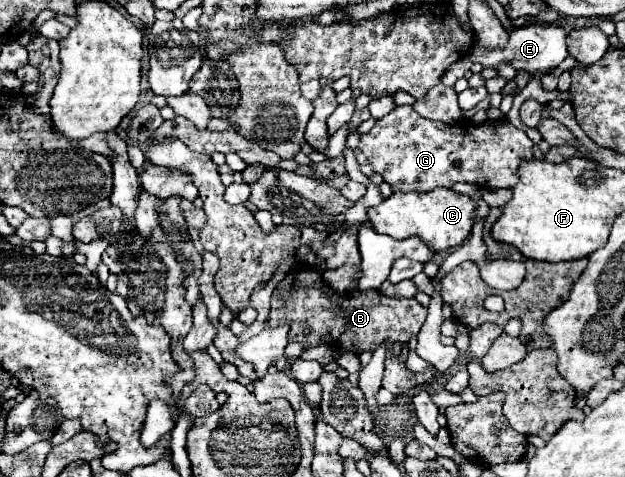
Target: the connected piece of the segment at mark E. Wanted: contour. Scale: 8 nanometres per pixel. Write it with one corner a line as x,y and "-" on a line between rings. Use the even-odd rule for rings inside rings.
533,23
533,25
525,25
521,29
513,29
509,35
509,45
505,49
499,51
489,51
474,45
469,58
473,63
480,63
483,67
493,67
497,63
513,63
513,67
517,71
527,71
527,73
549,73
553,71
563,59
569,57
567,53
567,45
565,45
565,29
559,25
551,25
551,23

